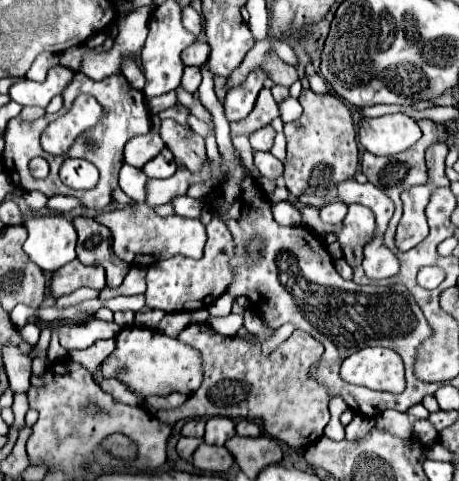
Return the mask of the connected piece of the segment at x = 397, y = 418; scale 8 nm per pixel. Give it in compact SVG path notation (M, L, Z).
M396 410L382 412L376 418L376 426L392 430L400 438L408 438L408 434L412 434L412 420L410 420L410 416L404 414L404 412L396 412Z

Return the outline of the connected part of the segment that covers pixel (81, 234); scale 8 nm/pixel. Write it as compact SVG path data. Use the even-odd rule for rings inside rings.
M78 216L74 218L74 228L78 232L76 254L86 266L100 264L106 270L106 282L110 288L118 288L130 270L130 264L116 260L112 248L112 234L106 226L98 224L94 218Z

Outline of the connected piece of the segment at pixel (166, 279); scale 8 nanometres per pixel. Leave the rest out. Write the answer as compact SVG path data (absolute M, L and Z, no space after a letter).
M214 212L214 220L206 226L208 242L204 248L204 256L200 260L190 260L186 256L174 256L162 262L156 262L148 268L146 276L146 306L158 308L164 312L192 312L204 308L204 300L210 296L210 302L222 296L230 284L234 282L234 268L230 266L230 258L236 254L234 238L226 224L222 222L220 214Z

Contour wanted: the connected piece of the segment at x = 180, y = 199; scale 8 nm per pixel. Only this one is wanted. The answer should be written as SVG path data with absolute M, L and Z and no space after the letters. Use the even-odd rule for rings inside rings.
M187 195L176 196L172 198L172 206L176 214L184 214L186 218L200 218L200 210L202 210L202 202L188 198Z

